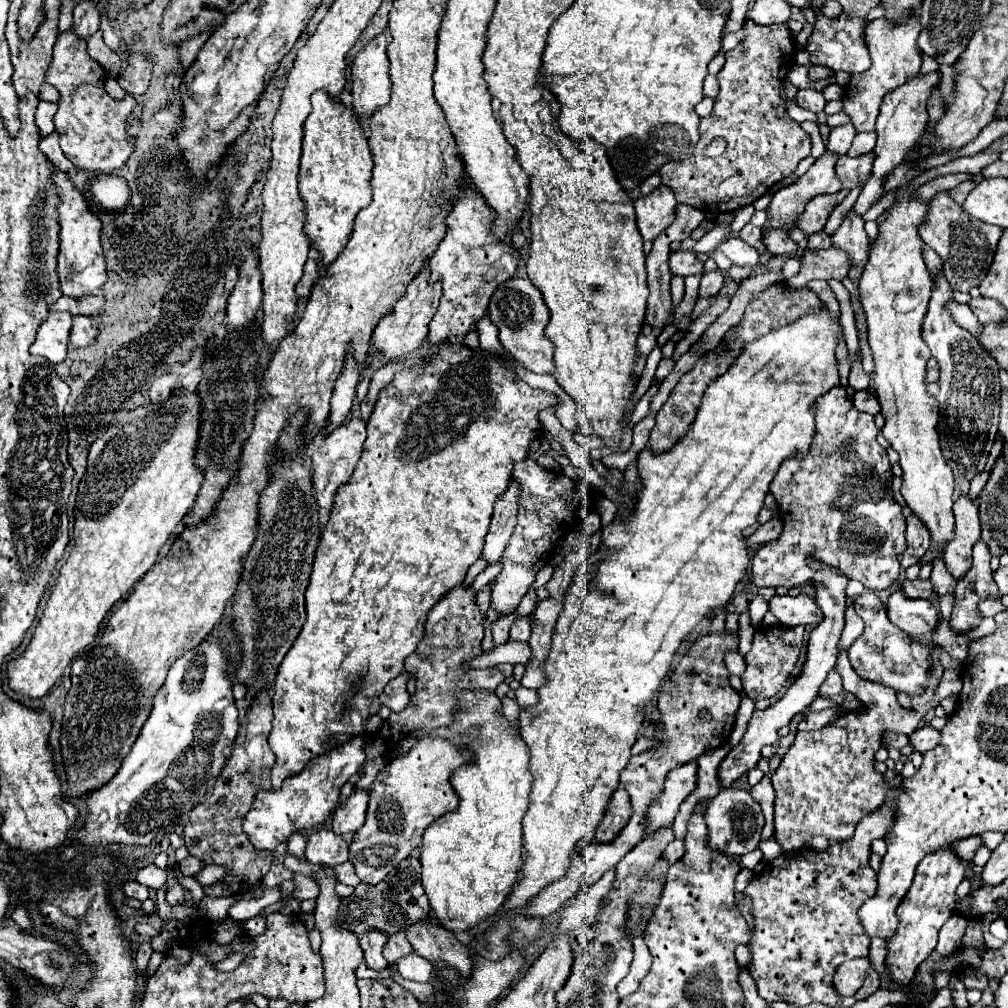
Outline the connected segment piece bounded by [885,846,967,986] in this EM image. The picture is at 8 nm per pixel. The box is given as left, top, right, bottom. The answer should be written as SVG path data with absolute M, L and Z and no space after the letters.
M951 846L931 852L919 862L913 884L897 908L897 918L899 918L897 932L887 942L885 966L887 966L887 976L891 978L893 984L909 986L915 978L919 964L925 962L929 954L935 950L937 932L951 918L955 904L955 890L965 878L965 866L967 862L957 858Z

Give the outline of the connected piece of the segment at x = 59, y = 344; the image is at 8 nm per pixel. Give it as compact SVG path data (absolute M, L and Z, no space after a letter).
M49 312L37 330L37 340L31 346L31 354L43 356L49 362L63 362L67 356L67 342L71 330L69 312Z

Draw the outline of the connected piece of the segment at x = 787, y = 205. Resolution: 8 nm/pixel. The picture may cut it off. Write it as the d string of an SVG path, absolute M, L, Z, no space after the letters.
M825 152L793 186L775 192L771 204L767 206L767 224L763 230L783 228L789 222L797 222L797 216L811 198L837 192L841 188L841 182L835 174L837 158L837 154Z

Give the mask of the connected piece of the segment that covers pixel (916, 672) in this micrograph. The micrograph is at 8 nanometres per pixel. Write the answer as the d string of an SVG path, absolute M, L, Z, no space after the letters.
M863 592L861 596L855 598L853 608L865 622L863 634L849 648L849 660L851 660L853 670L861 678L889 686L895 692L905 692L905 694L913 694L913 696L923 694L923 690L927 686L927 678L929 678L929 666L931 666L929 646L909 640L909 636L905 632L901 632L897 626L893 626L887 618L885 606L877 594Z

